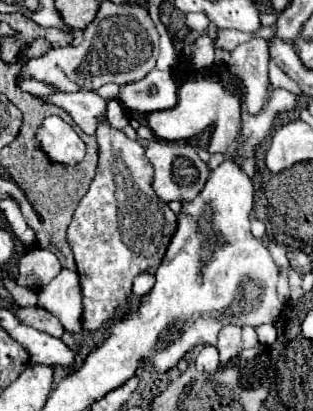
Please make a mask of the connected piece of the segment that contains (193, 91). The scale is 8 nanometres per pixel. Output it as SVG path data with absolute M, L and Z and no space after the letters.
M201 79L201 81L187 81L177 91L177 105L173 109L155 111L149 115L149 127L159 139L165 141L181 141L189 139L197 133L201 133L207 127L213 127L211 141L207 151L213 153L225 153L227 147L235 141L239 131L239 97L231 95L221 87L219 81L213 79Z

